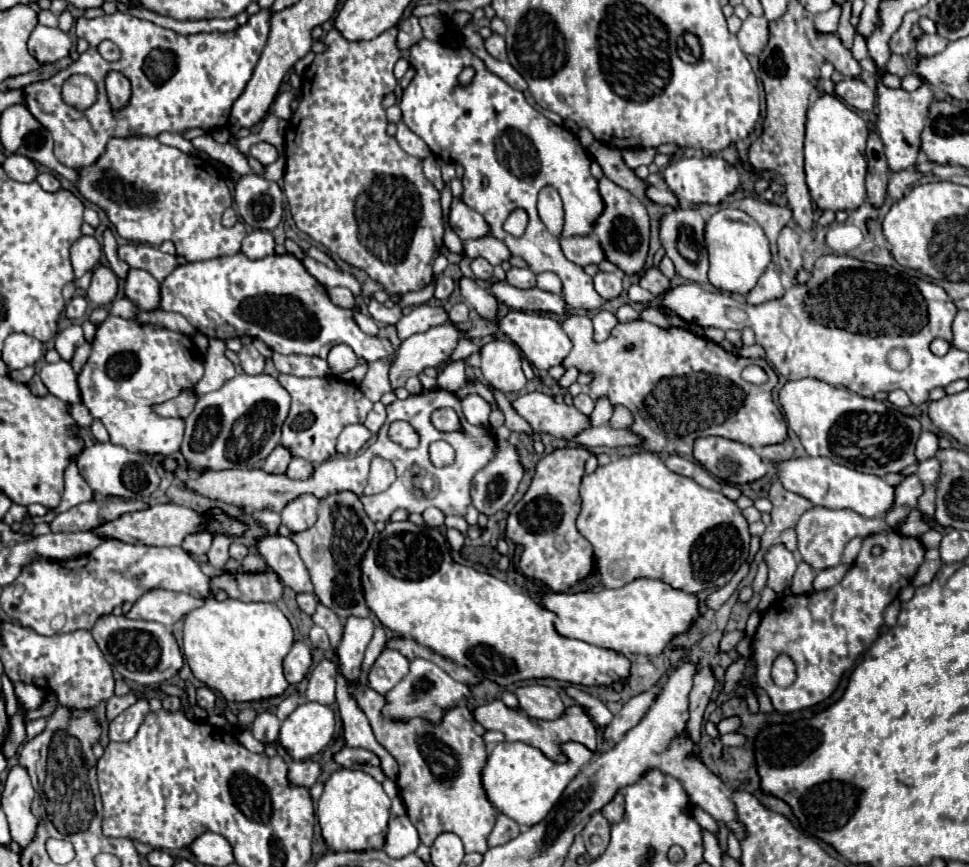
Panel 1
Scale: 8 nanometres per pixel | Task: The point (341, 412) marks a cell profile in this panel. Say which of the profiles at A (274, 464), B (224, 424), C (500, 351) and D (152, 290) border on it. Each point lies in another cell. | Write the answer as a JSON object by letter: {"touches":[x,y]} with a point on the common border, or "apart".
{"A":{"touches":[287,449]},"B":{"touches":[289,407]},"C":"apart","D":"apart"}

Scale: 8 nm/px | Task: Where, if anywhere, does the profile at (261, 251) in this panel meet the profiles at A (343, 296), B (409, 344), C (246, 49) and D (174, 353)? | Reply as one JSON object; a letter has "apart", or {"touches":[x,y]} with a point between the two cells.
{"A":"apart","B":"apart","C":"apart","D":"apart"}

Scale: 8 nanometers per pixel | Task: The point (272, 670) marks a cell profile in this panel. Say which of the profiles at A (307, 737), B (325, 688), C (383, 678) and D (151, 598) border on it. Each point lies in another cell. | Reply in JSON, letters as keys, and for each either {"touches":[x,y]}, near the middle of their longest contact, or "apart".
{"A":"apart","B":"apart","C":"apart","D":{"touches":[193,609]}}

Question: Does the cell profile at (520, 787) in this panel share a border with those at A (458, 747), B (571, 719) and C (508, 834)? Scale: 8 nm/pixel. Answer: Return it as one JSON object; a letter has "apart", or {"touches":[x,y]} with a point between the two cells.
{"A":{"touches":[483,787]},"B":{"touches":[561,748]},"C":{"touches":[510,818]}}

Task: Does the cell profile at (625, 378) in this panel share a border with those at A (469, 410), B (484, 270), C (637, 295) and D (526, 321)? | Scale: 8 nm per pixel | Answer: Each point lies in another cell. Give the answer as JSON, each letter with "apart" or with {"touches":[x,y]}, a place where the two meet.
{"A":"apart","B":"apart","C":"apart","D":{"touches":[569,340]}}

